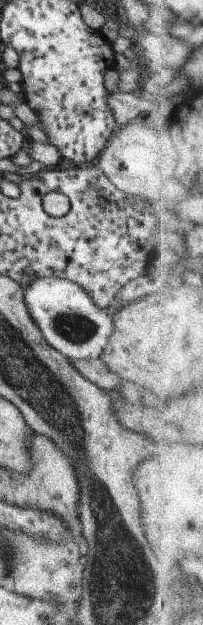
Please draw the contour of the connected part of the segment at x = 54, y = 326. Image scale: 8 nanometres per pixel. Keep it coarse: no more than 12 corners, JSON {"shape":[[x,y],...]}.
{"shape":[[35,277],[24,301],[71,362],[99,359],[113,315],[88,291]]}

